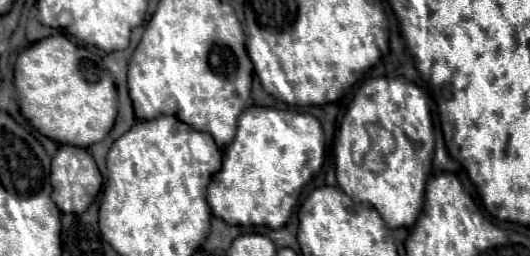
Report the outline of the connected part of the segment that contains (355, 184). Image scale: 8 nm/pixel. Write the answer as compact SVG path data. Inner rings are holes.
M404 77L368 78L359 88L338 128L334 161L338 187L354 201L368 203L386 221L388 227L412 227L422 211L425 185L430 171L430 153L434 153L431 114L426 92ZM396 117L396 121L392 119ZM402 129L410 135L406 135ZM372 141L380 143L384 158L382 171L362 169L362 159ZM386 171L396 171L386 175Z

